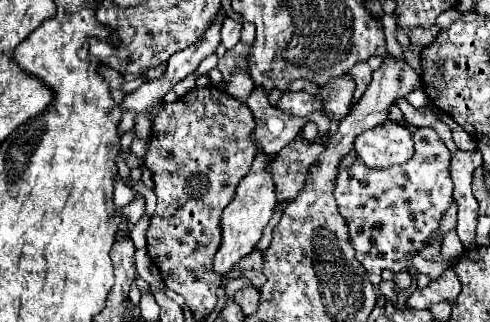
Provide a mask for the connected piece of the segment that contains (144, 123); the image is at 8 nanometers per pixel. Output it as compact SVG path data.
M149 110L145 114L137 114L135 116L135 126L133 126L133 134L135 134L135 140L141 140L141 138L149 138L151 134L151 122L147 118Z

